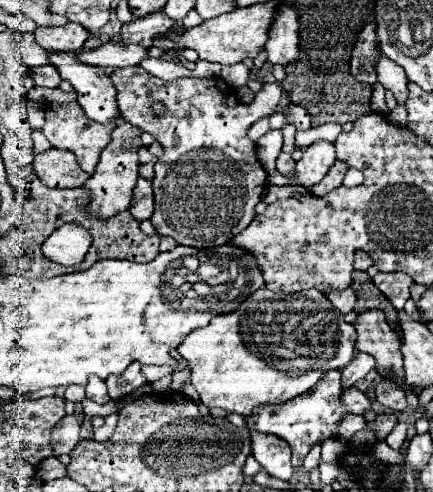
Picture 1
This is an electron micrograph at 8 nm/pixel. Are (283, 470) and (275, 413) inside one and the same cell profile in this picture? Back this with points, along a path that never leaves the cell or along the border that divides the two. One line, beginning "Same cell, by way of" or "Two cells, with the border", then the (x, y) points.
Two cells, with the border (249, 429), (254, 429), (264, 434), (274, 434), (274, 436), (280, 437), (282, 438), (282, 440), (288, 442), (291, 448), (291, 463), (295, 471)

